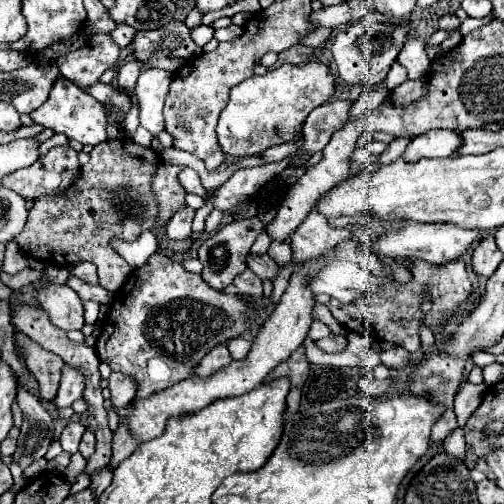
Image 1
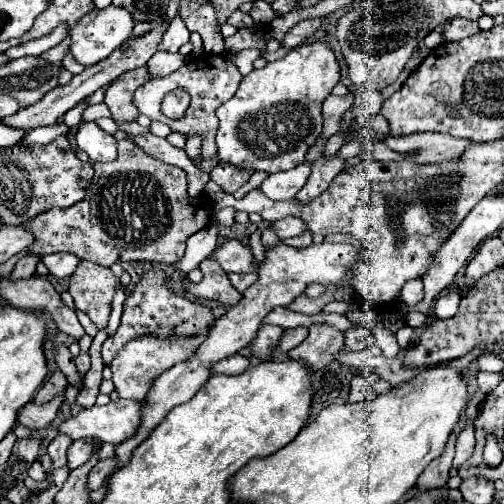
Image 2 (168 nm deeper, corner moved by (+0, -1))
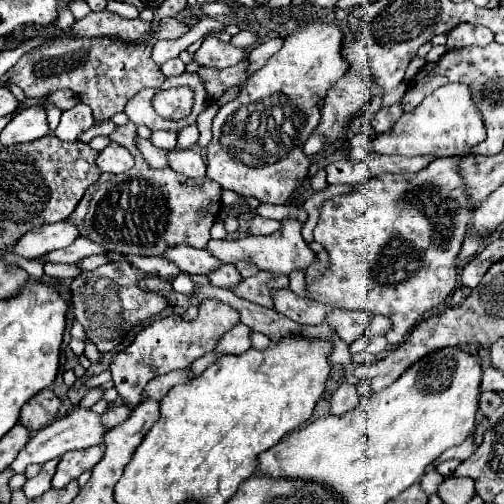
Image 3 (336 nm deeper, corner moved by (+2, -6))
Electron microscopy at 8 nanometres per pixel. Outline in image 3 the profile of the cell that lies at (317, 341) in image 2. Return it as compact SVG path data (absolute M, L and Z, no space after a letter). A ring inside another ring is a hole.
M334 310L334 314L328 314L326 322L346 344L352 344L360 334L364 334L364 330L370 324L370 318L372 314L364 310Z

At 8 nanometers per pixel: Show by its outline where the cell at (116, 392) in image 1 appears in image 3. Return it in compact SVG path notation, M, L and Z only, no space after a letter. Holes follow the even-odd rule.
M206 300L198 308L198 318L192 322L184 322L178 314L170 314L166 318L154 320L152 324L144 326L134 340L118 354L114 354L110 372L114 388L118 390L122 402L126 408L134 408L140 398L144 386L154 380L156 376L168 374L172 370L188 368L192 362L196 362L200 356L212 352L220 338L230 332L240 322L240 316L230 306L218 302L218 300Z

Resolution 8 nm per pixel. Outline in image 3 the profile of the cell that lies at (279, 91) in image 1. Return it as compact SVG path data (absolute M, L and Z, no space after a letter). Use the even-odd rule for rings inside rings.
M322 22L306 24L296 34L286 38L284 48L274 54L264 68L256 70L252 78L248 78L240 96L222 106L214 116L212 142L206 148L206 176L218 182L222 188L236 190L240 196L254 196L260 202L268 204L284 204L308 176L312 160L304 154L304 142L320 124L318 102L348 72L348 62L342 58L340 48L340 28ZM276 120L282 120L282 126L278 126Z

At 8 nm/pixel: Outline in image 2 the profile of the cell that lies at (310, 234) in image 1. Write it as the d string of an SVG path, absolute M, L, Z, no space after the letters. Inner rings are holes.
M284 217L280 221L274 221L270 225L270 229L280 237L280 239L288 239L294 235L300 235L306 229L306 223L298 217Z

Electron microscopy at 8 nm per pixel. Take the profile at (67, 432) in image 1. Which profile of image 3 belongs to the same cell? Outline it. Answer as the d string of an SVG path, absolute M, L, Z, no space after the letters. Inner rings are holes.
M44 464L40 474L36 478L30 478L26 484L24 484L24 494L28 498L36 498L36 496L42 496L48 488L52 486L52 477L56 472L56 464Z

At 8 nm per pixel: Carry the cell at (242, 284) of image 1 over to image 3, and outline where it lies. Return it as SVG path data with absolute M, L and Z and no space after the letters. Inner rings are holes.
M222 264L218 270L208 274L208 278L214 286L222 286L222 288L228 288L228 290L236 288L242 282L242 276L240 276L240 272L236 270L234 264Z

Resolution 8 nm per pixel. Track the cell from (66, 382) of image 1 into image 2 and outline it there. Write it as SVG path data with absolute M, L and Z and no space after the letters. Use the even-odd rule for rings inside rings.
M64 393L62 395L56 395L50 403L44 403L44 405L34 405L34 403L28 403L20 415L18 415L18 425L24 425L28 429L34 429L34 431L40 431L44 427L48 427L56 413L58 413L58 407L62 405L64 401Z

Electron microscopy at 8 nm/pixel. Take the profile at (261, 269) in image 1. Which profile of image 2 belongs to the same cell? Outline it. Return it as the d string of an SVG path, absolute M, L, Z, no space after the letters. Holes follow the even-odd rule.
M236 239L222 243L218 249L214 249L214 253L210 257L216 259L226 273L248 273L254 269L252 251Z

